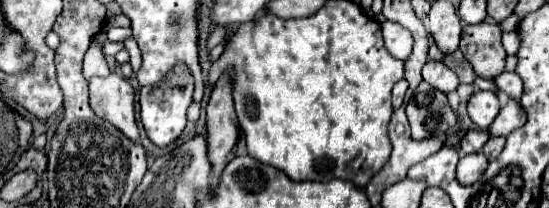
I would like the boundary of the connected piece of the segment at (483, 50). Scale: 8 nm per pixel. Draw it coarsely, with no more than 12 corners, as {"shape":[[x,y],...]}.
{"shape":[[493,21],[463,27],[459,49],[477,77],[505,69],[501,29]]}

